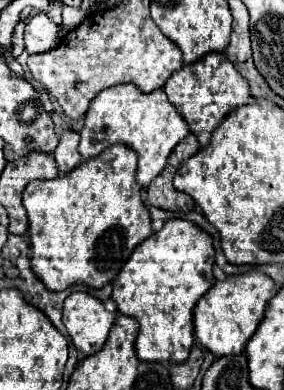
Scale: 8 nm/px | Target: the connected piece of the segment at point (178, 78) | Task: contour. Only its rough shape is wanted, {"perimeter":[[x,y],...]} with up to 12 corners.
{"perimeter":[[224,53],[184,65],[164,93],[200,147],[252,103]]}

